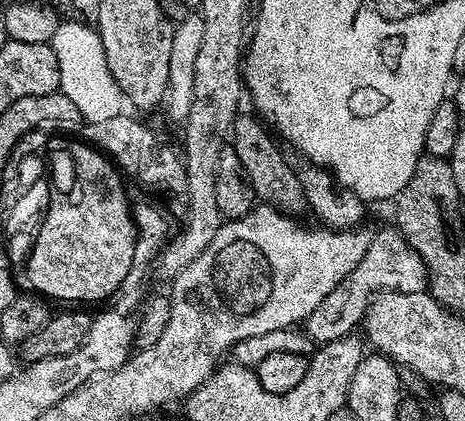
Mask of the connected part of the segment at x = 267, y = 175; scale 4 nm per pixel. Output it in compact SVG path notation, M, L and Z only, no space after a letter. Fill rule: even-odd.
M238 114L233 122L231 150L239 157L239 165L243 165L243 173L247 173L253 186L254 196L262 204L276 207L285 215L301 217L301 214L306 214L307 208L303 185L299 185L299 177L295 177L287 155L277 148L278 140L271 134L270 128L256 114L245 114Z

